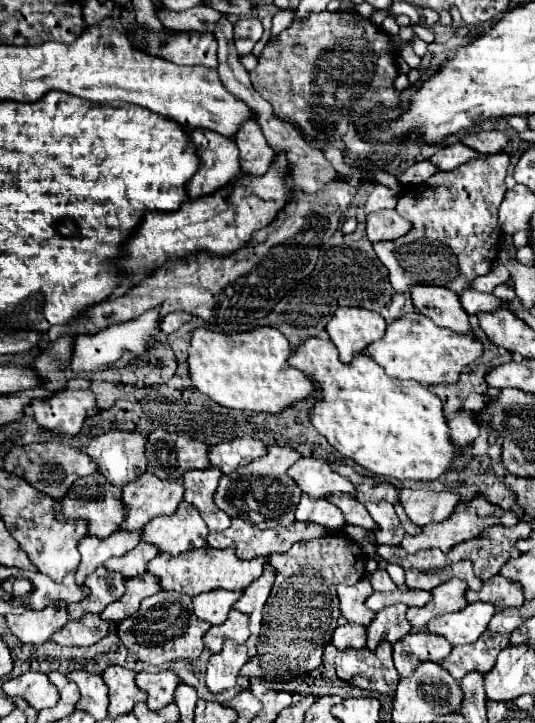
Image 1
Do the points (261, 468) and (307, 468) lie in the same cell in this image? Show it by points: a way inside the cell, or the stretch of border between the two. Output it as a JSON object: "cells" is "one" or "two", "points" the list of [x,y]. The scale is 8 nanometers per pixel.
{"cells":"two","points":[[302,455],[301,459],[298,459],[287,472],[294,480],[294,483],[300,487],[302,493]]}

